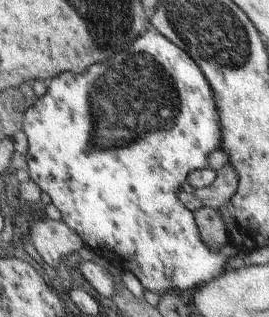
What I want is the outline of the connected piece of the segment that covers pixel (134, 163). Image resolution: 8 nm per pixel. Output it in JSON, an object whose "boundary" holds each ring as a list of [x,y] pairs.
{"boundary":[[[148,23],[148,32],[145,35],[136,39],[127,51],[114,55],[112,61],[98,63],[96,67],[92,67],[92,71],[84,75],[68,73],[68,75],[60,75],[60,79],[54,79],[48,94],[40,98],[36,106],[28,111],[24,130],[28,139],[28,153],[25,160],[30,179],[38,183],[40,189],[50,196],[52,204],[62,211],[63,221],[80,233],[92,250],[102,259],[120,267],[122,271],[130,271],[146,290],[166,292],[167,289],[175,288],[188,294],[223,274],[228,261],[240,251],[238,245],[232,243],[229,238],[219,250],[209,248],[200,236],[194,215],[182,203],[178,203],[178,191],[182,189],[182,183],[186,183],[188,175],[193,170],[207,168],[210,153],[222,148],[219,110],[216,106],[214,91],[200,67],[186,51],[177,47],[166,36],[161,35],[152,23]]]}

